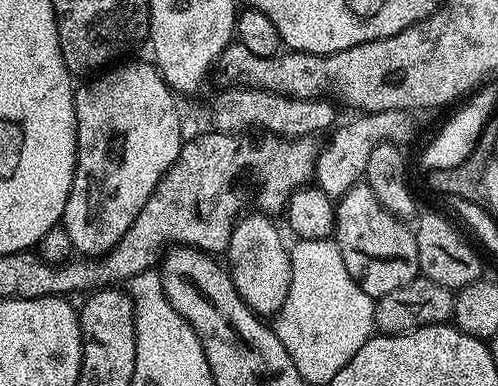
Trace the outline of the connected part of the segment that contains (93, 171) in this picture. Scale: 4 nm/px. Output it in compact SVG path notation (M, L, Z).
M123 61L121 64L118 64L118 65L123 64L123 66L115 65L113 68L110 68L110 69L115 68L115 70L107 69L105 72L102 72L102 73L107 72L107 74L99 73L97 76L94 76L94 77L99 76L99 78L91 77L89 80L86 80L86 81L91 80L91 82L86 82L83 84L83 86L79 85L77 89L75 89L74 91L74 107L76 108L76 128L78 129L78 159L76 160L76 168L74 169L74 179L72 180L72 188L68 192L68 200L64 204L64 212L62 213L62 220L60 224L68 232L68 240L72 240L72 244L74 245L75 251L77 251L79 255L85 256L87 258L93 258L95 260L101 258L102 255L108 253L108 251L112 249L112 247L116 245L117 242L120 240L120 236L124 236L124 232L128 232L128 228L132 224L132 220L136 220L136 216L140 216L140 208L144 208L144 204L148 204L148 200L152 196L152 192L155 190L156 187L158 187L158 185L160 184L160 180L168 172L168 168L172 168L172 164L176 160L176 156L178 156L182 151L182 144L184 141L184 135L182 135L182 118L180 115L178 115L177 104L174 103L174 101L176 101L175 95L172 93L170 89L170 85L167 82L165 82L164 79L162 78L162 73L159 72L158 67L151 64L149 61L146 61L147 63L146 62L125 63L125 62L126 61Z

